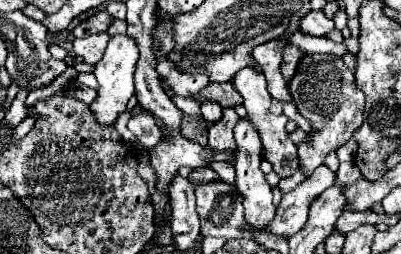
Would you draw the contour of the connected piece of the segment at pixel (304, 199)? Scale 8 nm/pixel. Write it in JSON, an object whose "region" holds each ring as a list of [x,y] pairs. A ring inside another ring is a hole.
{"region":[[[316,168],[312,176],[308,176],[300,186],[282,196],[282,202],[276,210],[276,218],[268,224],[268,230],[282,238],[290,238],[292,234],[296,234],[304,226],[308,218],[308,208],[314,198],[320,196],[328,186],[332,186],[334,180],[336,174],[330,168]]]}

